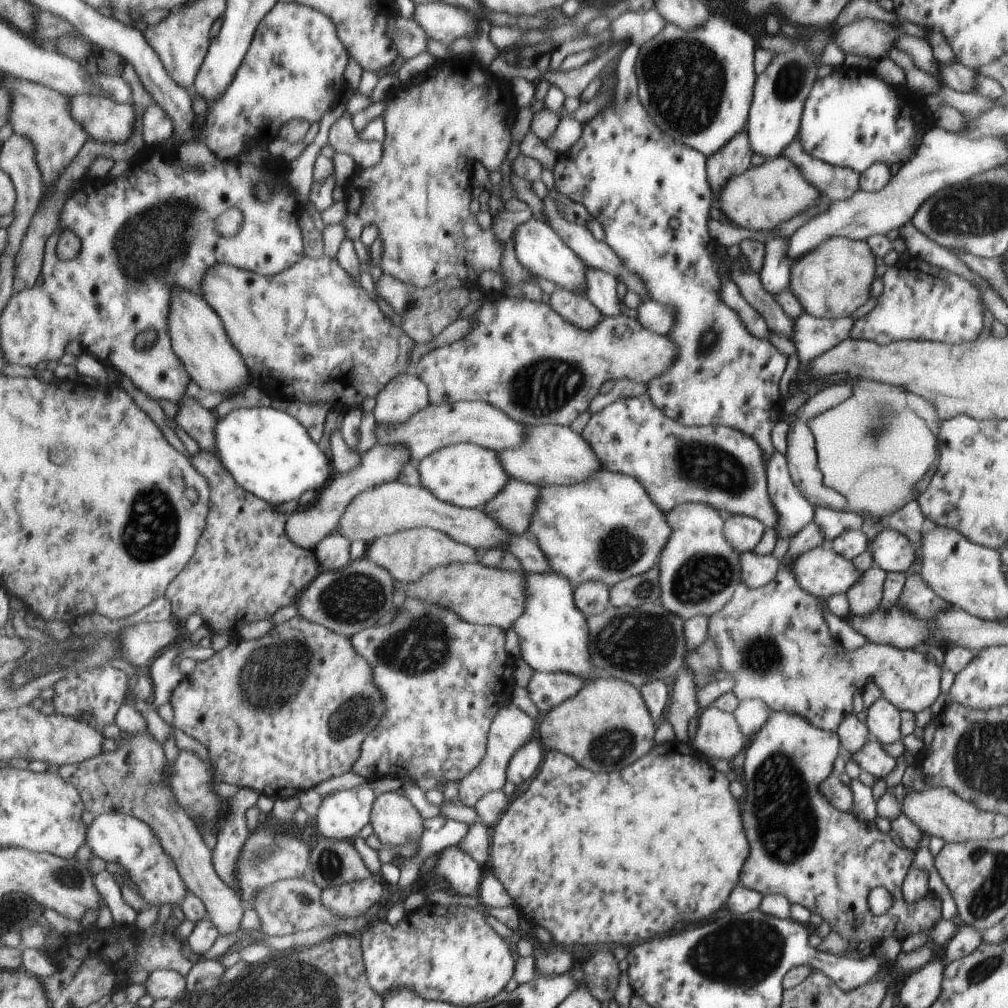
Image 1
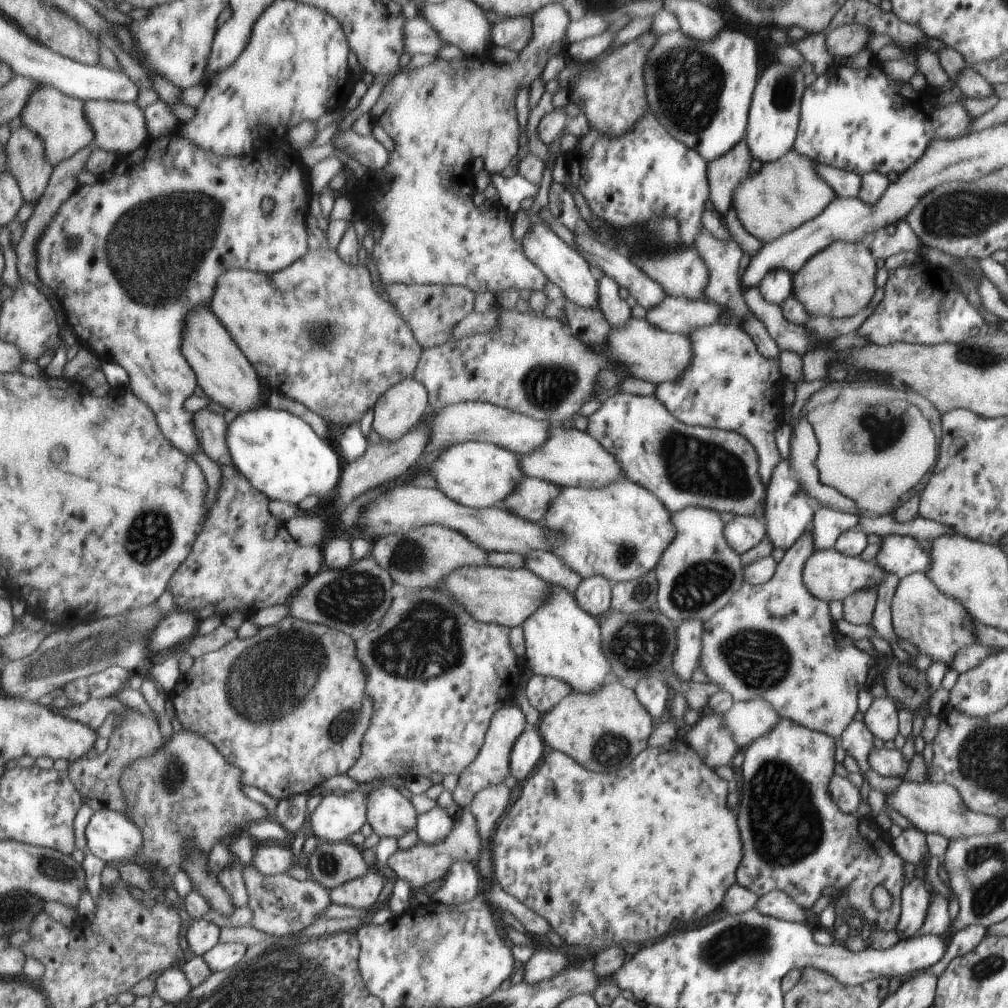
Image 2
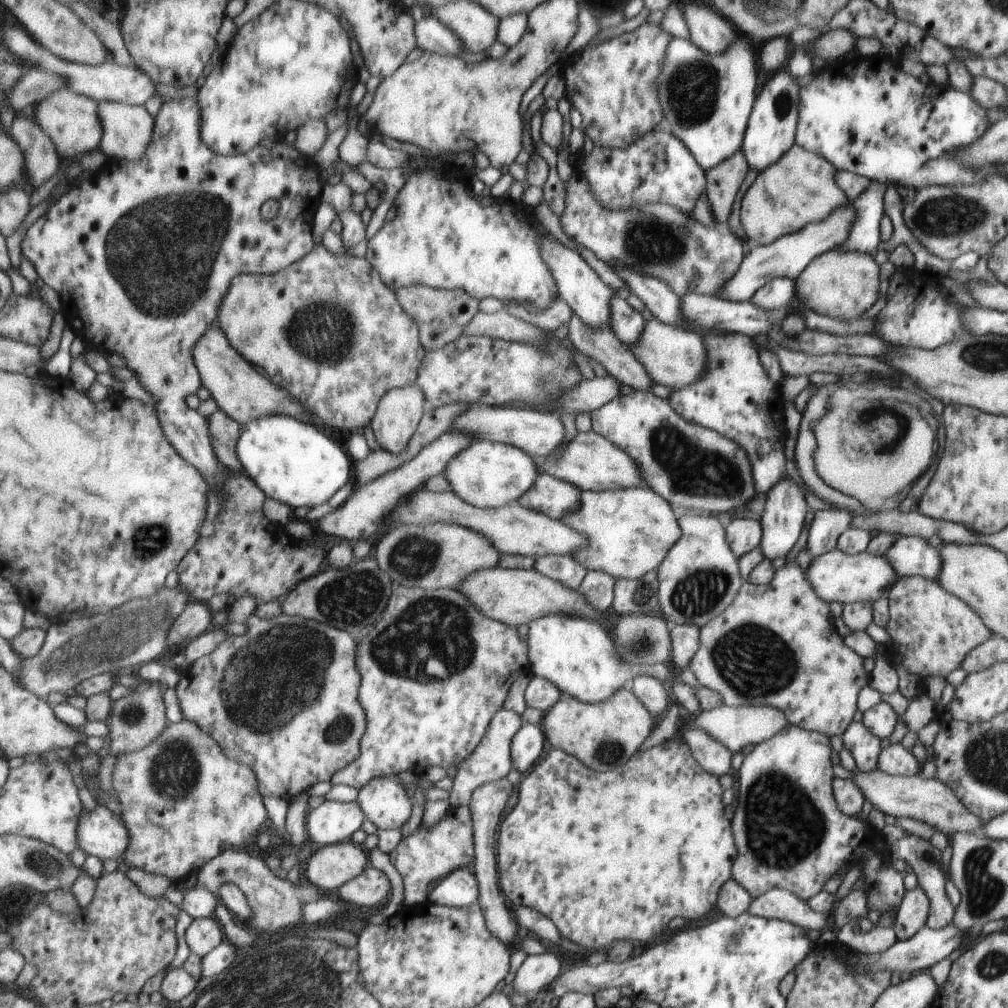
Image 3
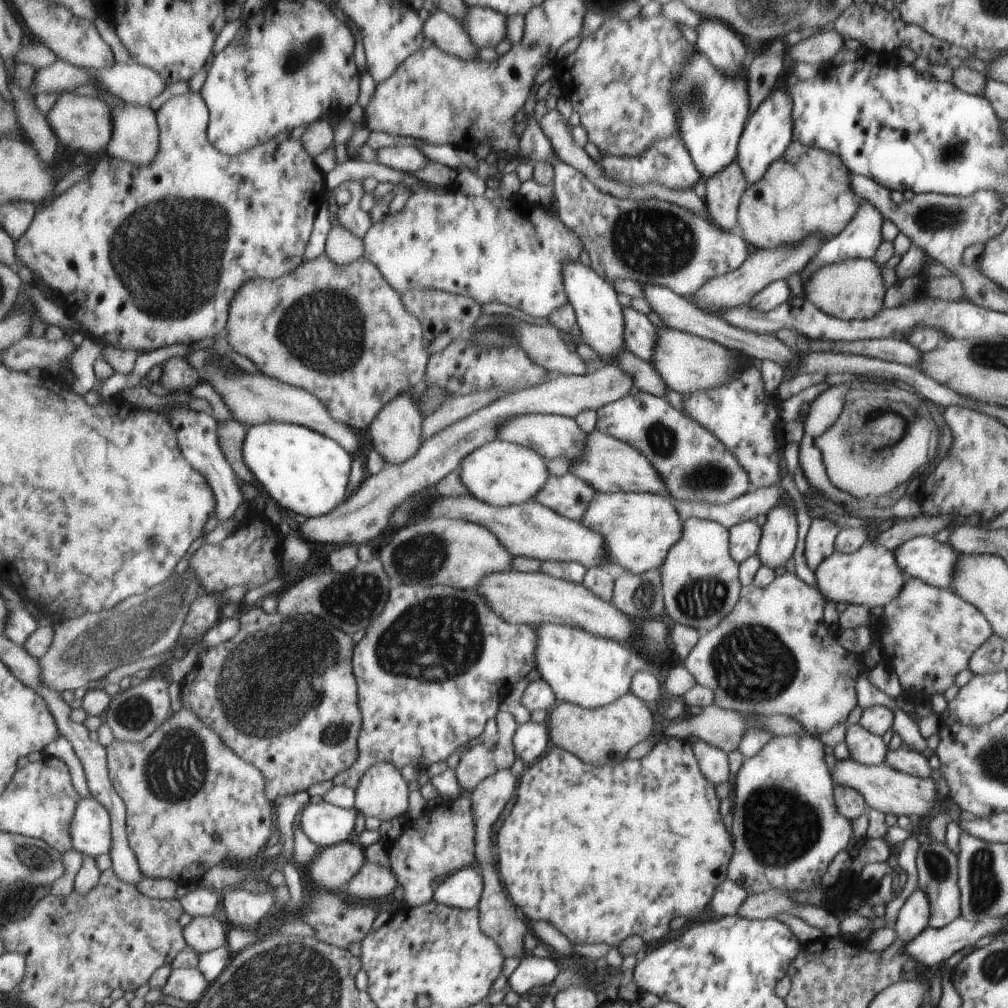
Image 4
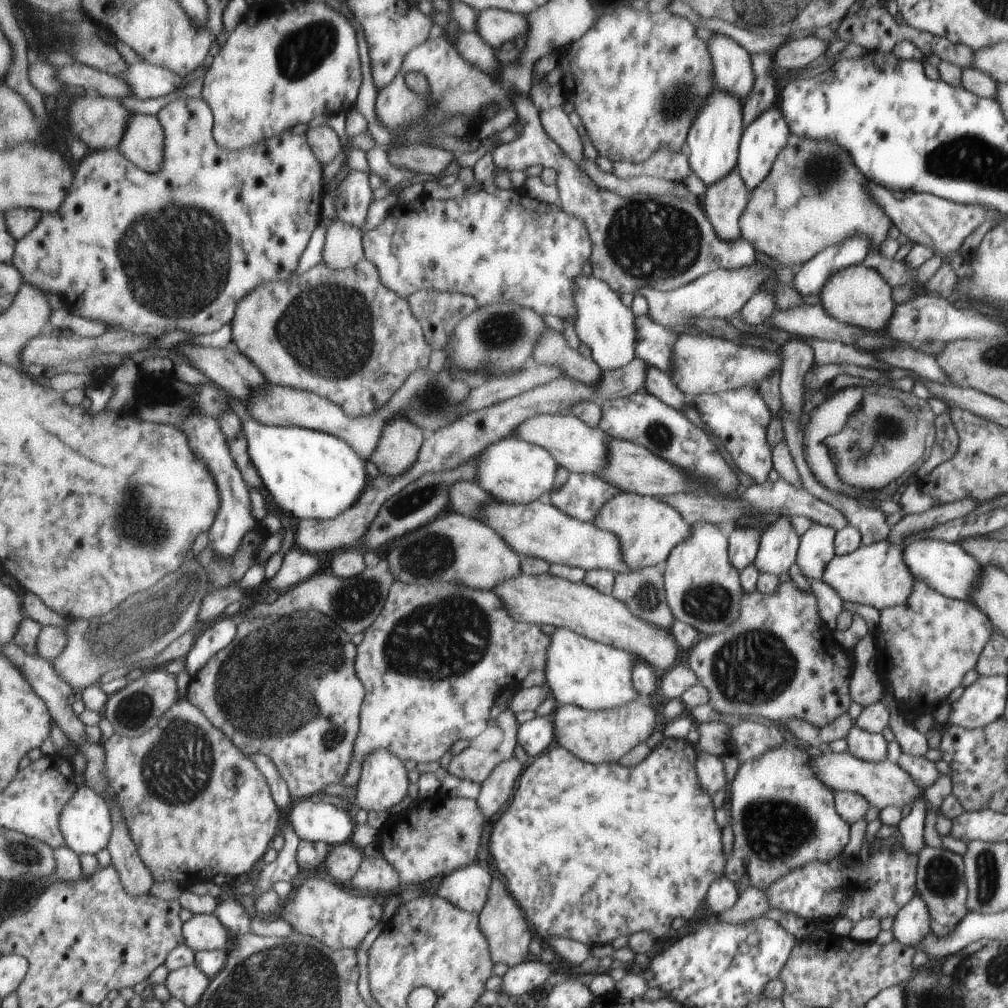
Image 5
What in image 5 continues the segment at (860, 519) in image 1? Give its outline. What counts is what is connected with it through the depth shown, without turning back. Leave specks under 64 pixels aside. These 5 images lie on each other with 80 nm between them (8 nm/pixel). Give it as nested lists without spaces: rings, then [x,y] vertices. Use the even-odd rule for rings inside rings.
[[[812,524],[799,538],[796,564],[808,580],[821,580],[836,556],[836,535],[834,527]]]

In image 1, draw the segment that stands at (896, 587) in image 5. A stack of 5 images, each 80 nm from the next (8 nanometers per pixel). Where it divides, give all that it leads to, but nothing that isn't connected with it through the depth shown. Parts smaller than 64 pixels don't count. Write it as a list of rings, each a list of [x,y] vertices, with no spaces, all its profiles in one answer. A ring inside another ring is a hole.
[[[830,545],[814,547],[812,550],[801,552],[797,560],[791,564],[791,570],[802,590],[818,598],[830,598],[834,594],[848,592],[863,575],[862,570],[856,568],[850,559],[839,555]]]

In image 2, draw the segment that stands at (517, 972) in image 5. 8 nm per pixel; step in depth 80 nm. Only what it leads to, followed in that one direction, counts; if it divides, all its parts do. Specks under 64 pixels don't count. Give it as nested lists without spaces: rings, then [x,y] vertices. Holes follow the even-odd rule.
[[[558,948],[536,950],[530,960],[522,965],[522,968],[524,968],[522,983],[536,986],[541,982],[549,981],[550,978],[556,977],[564,970],[566,962],[568,962],[566,956],[560,954]]]

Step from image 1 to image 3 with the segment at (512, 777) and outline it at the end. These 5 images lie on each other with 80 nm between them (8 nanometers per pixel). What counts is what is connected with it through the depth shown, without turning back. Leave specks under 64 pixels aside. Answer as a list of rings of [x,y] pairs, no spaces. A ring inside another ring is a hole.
[[[524,722],[521,730],[513,738],[512,754],[513,768],[525,776],[533,769],[536,760],[544,752],[544,730],[542,725],[533,725]]]

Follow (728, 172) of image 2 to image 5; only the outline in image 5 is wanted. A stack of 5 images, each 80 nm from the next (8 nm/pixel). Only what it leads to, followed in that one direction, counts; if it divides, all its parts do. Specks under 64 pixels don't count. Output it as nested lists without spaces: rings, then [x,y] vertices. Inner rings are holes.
[[[736,169],[720,182],[714,182],[701,196],[700,203],[707,219],[724,242],[743,238],[741,218],[749,205],[749,196],[745,180]]]

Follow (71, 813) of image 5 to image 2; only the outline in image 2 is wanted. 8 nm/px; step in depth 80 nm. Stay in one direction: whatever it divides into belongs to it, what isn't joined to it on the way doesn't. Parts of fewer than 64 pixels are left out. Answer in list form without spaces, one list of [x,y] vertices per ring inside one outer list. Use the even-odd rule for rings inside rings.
[[[104,808],[82,824],[83,846],[106,862],[129,862],[144,846],[141,827],[125,812]]]

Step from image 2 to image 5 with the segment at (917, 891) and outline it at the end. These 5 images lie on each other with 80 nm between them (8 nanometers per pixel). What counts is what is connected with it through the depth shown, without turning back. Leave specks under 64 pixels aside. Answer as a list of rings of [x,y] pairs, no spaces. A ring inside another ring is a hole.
[[[918,893],[894,918],[891,932],[897,942],[912,947],[920,944],[931,933],[928,908]]]

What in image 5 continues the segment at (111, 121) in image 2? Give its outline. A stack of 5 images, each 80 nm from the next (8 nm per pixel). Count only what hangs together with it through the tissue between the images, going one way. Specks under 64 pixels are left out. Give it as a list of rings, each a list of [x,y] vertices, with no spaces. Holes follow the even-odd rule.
[[[134,114],[128,120],[126,138],[120,152],[128,156],[141,170],[156,174],[166,162],[166,128],[158,116]]]

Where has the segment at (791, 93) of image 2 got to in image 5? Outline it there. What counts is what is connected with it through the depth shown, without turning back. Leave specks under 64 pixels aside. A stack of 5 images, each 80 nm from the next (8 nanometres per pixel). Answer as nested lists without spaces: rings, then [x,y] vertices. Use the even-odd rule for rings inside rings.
[[[776,107],[764,110],[746,128],[745,136],[742,138],[742,158],[738,158],[736,170],[741,174],[741,178],[745,180],[746,190],[749,190],[750,194],[770,174],[776,156],[786,146],[786,142],[789,142],[790,132],[789,123],[785,118],[784,112]]]

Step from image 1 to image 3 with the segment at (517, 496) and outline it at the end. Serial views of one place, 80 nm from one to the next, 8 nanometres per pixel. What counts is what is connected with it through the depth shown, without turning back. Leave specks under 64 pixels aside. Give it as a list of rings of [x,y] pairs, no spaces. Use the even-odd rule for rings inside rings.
[[[541,473],[533,488],[517,500],[517,503],[548,514],[552,519],[561,519],[578,510],[580,492],[582,490],[578,486],[572,486],[562,478]]]

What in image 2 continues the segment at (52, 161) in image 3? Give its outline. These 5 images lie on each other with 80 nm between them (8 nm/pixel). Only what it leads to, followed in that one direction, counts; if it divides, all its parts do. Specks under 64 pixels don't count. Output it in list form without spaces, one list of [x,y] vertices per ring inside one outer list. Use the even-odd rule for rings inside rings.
[[[26,126],[16,129],[8,141],[9,165],[27,203],[37,204],[48,190],[55,166],[47,159],[44,141]]]

